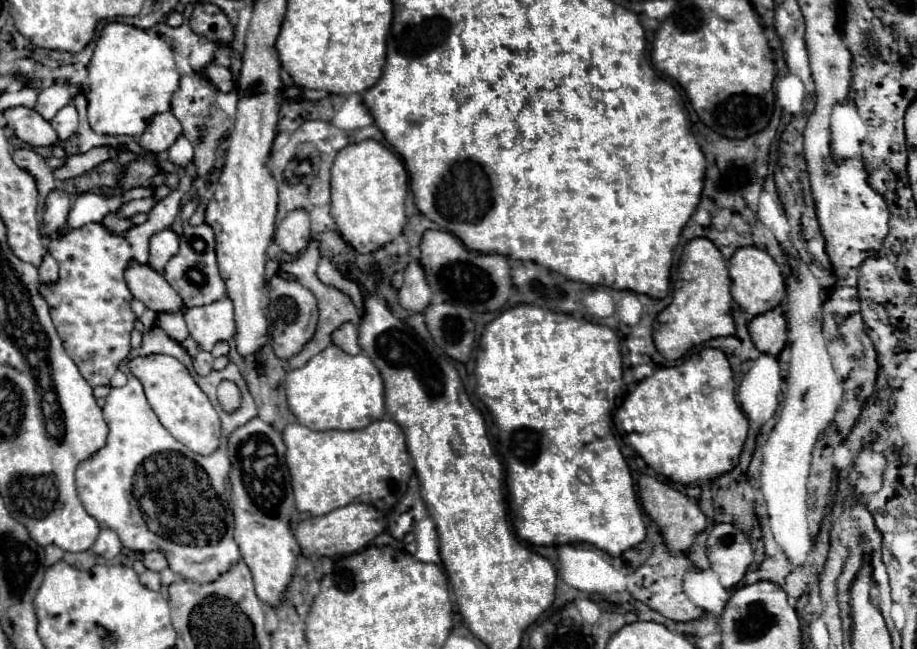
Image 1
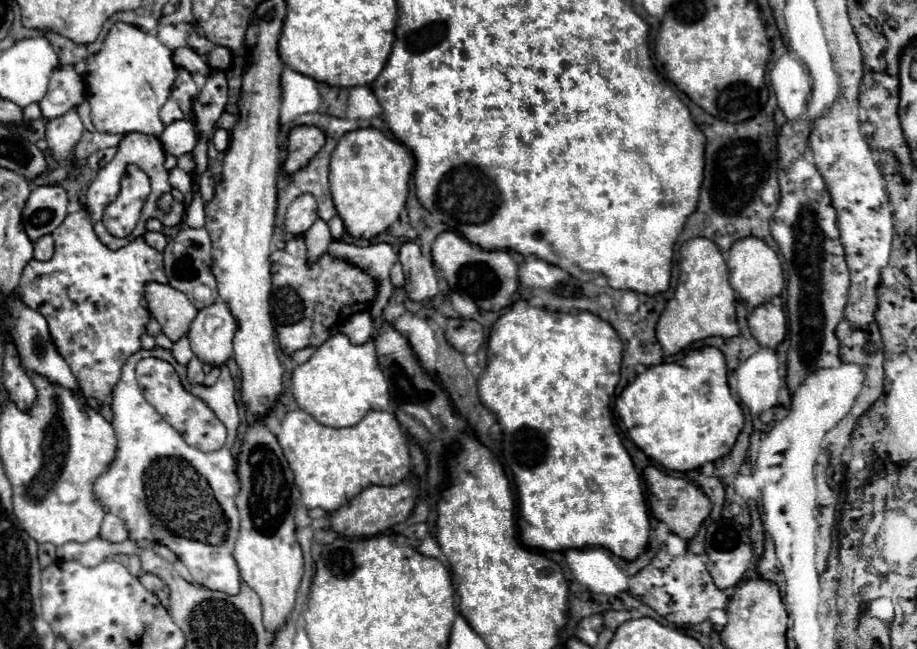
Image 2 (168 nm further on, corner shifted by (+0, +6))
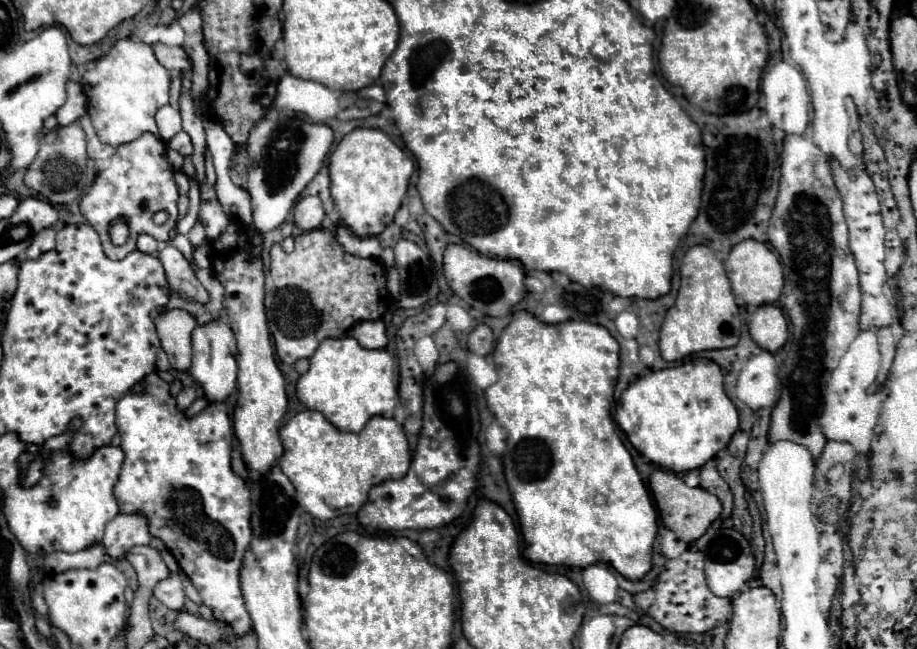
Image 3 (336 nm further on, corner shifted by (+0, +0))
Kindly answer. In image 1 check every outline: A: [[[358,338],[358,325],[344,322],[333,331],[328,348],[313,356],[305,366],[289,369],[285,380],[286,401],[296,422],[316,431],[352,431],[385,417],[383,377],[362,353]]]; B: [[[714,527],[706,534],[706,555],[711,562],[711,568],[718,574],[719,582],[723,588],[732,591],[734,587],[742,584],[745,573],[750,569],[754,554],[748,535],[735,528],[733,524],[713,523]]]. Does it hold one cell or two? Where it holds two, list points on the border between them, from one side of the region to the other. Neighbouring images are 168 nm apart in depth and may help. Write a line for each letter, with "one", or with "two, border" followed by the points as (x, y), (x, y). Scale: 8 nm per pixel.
A: two, border (332, 343), (335, 343), (348, 353), (361, 353)
B: one

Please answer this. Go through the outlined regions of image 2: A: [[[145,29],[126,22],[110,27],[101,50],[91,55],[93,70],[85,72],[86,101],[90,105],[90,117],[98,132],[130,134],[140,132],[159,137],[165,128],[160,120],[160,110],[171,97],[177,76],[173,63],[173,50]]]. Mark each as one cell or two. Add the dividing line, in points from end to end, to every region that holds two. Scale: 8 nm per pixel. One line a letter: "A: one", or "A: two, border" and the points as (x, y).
A: one

